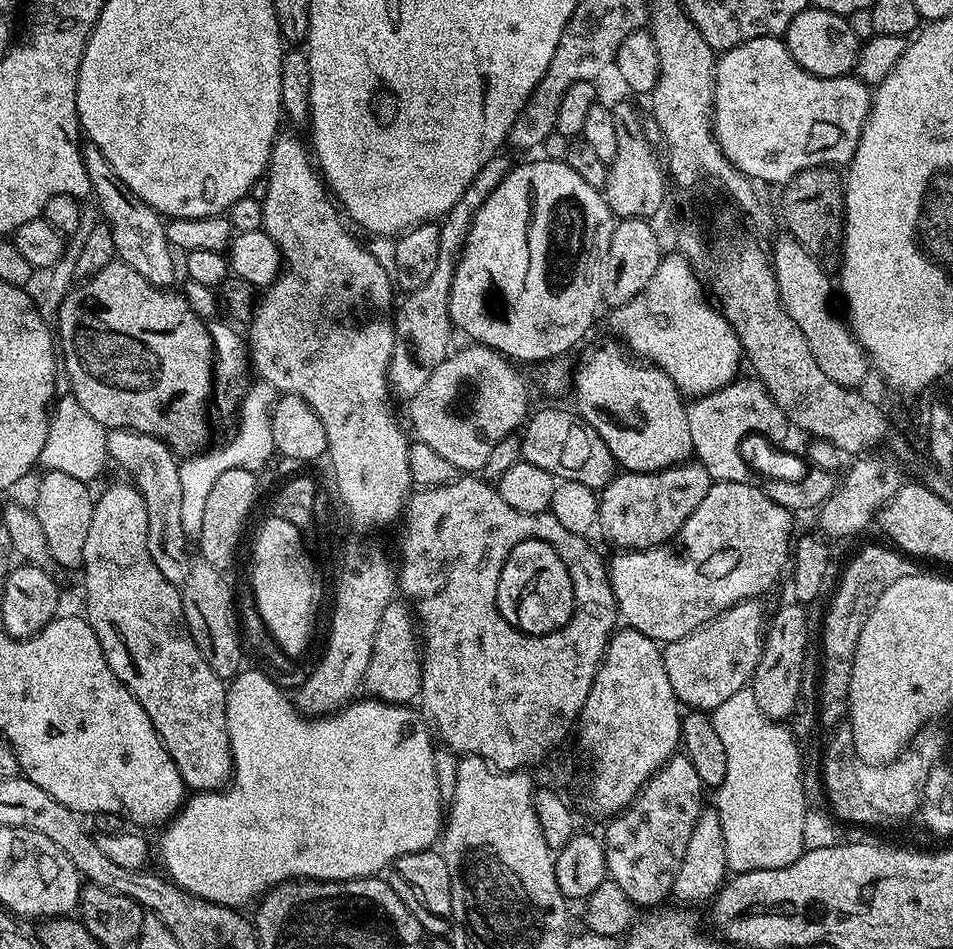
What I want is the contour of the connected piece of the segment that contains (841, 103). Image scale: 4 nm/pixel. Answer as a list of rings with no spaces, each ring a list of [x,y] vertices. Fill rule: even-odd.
[[[763,36],[750,42],[742,42],[728,52],[719,53],[716,78],[716,141],[729,164],[733,164],[753,181],[765,180],[768,184],[783,186],[807,168],[846,166],[854,158],[854,150],[872,108],[869,85],[856,79],[855,75],[822,78],[810,74],[802,70],[798,62],[794,62],[781,37]]]

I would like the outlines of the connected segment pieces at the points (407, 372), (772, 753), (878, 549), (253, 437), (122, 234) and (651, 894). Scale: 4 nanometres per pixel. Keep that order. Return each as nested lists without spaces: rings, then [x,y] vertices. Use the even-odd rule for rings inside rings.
[[[504,154],[491,156],[484,163],[482,170],[466,186],[462,198],[454,202],[454,206],[439,221],[440,233],[438,234],[438,266],[434,266],[432,275],[426,286],[418,286],[418,290],[407,293],[403,297],[404,301],[395,309],[394,327],[396,330],[396,345],[390,358],[388,367],[388,382],[394,386],[397,397],[400,396],[404,402],[410,402],[426,386],[426,378],[434,374],[434,370],[440,364],[442,351],[440,352],[440,324],[446,326],[452,324],[452,315],[448,312],[450,302],[450,290],[452,289],[452,272],[456,269],[456,261],[460,258],[460,251],[464,248],[464,237],[468,235],[468,227],[472,225],[474,214],[494,194],[498,182],[506,178],[506,174],[512,171],[513,161],[508,161]]]
[[[750,688],[732,694],[711,713],[718,738],[726,751],[726,778],[716,790],[715,807],[719,814],[722,834],[726,843],[726,862],[734,874],[762,868],[788,868],[805,851],[803,824],[805,798],[802,778],[802,756],[791,729],[764,716]]]
[[[870,544],[860,549],[845,566],[834,594],[826,606],[826,609],[832,612],[832,616],[822,616],[821,629],[826,632],[856,632],[856,637],[859,637],[870,610],[885,593],[886,588],[898,582],[900,578],[919,575],[920,568],[917,568],[913,559],[893,547],[887,547]]]
[[[256,378],[249,383],[248,390],[239,405],[240,421],[236,424],[236,433],[221,449],[196,454],[196,490],[206,490],[226,470],[250,470],[259,473],[260,468],[267,466],[268,459],[276,452],[274,430],[270,430],[270,422],[272,408],[277,399],[277,390],[274,386],[270,386],[270,382]]]
[[[91,142],[83,145],[84,165],[86,172],[90,174],[90,184],[92,186],[91,195],[96,196],[96,204],[100,207],[103,219],[109,226],[113,234],[113,242],[116,247],[116,256],[119,263],[130,266],[146,282],[150,282],[155,288],[171,289],[176,280],[176,268],[178,272],[178,260],[175,260],[173,249],[170,247],[164,229],[165,221],[160,213],[155,212],[149,204],[142,202],[122,178],[118,178],[118,173],[114,171],[114,166],[106,162],[106,154],[98,150]]]
[[[687,755],[671,756],[656,773],[648,779],[640,790],[640,795],[624,809],[623,812],[607,821],[608,829],[602,835],[606,866],[611,883],[616,884],[630,898],[633,904],[656,904],[659,900],[669,899],[672,881],[682,866],[684,851],[688,845],[690,834],[698,822],[700,813],[706,807],[704,801],[706,789],[702,778],[694,771],[694,766],[688,761]]]

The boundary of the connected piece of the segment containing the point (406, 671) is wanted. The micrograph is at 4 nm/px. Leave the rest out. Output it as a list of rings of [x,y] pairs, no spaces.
[[[393,602],[386,606],[386,610],[382,610],[378,630],[374,630],[374,644],[364,675],[363,687],[366,692],[368,688],[367,695],[383,700],[385,704],[407,705],[411,696],[413,699],[420,695],[422,648],[418,643],[413,609],[407,603],[404,604]]]

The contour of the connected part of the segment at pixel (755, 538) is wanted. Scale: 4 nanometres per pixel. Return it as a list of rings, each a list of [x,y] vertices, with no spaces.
[[[713,483],[706,498],[698,502],[698,510],[686,518],[679,533],[669,543],[656,548],[620,550],[615,553],[616,557],[608,564],[608,577],[614,590],[616,607],[627,627],[657,642],[684,639],[735,604],[762,597],[763,592],[779,578],[784,563],[787,565],[790,560],[794,516],[787,508],[778,506],[778,502],[770,499],[763,487],[755,488],[753,484]]]

